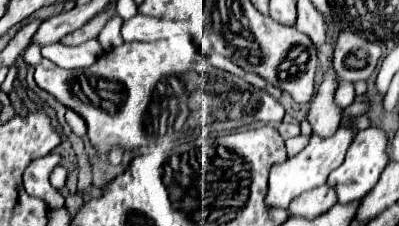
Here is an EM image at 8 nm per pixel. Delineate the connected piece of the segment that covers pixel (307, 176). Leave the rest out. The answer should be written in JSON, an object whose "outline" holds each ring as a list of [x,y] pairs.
{"outline":[[[340,126],[340,130],[336,132],[336,136],[330,136],[328,140],[320,140],[318,136],[312,136],[308,146],[298,152],[296,156],[288,158],[286,162],[282,164],[274,164],[270,168],[270,180],[268,180],[268,194],[266,194],[266,206],[268,208],[288,208],[288,204],[308,192],[308,190],[314,190],[318,186],[322,186],[328,178],[328,174],[342,164],[344,160],[344,154],[346,154],[346,148],[350,146],[354,138],[354,130],[350,126]]]}

